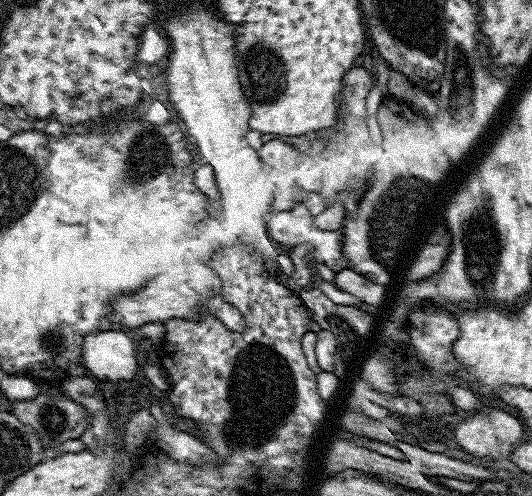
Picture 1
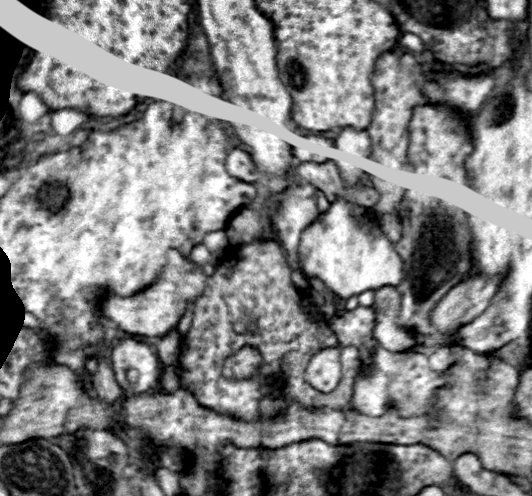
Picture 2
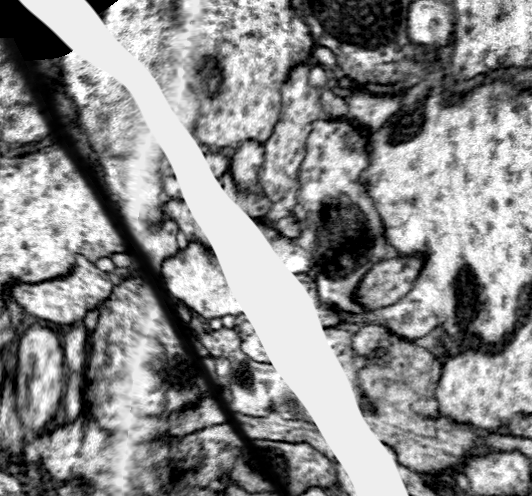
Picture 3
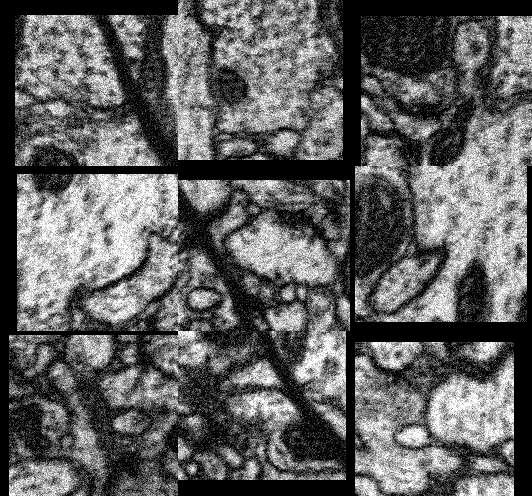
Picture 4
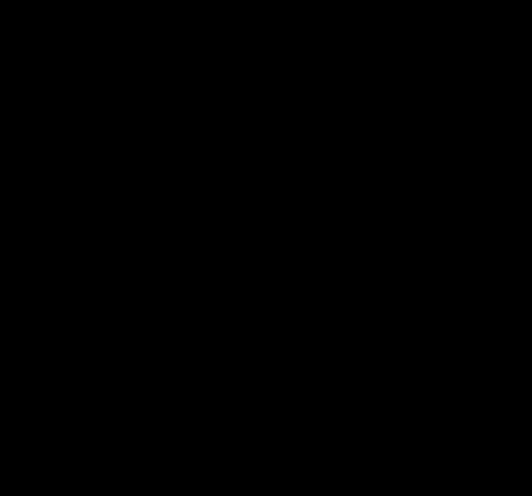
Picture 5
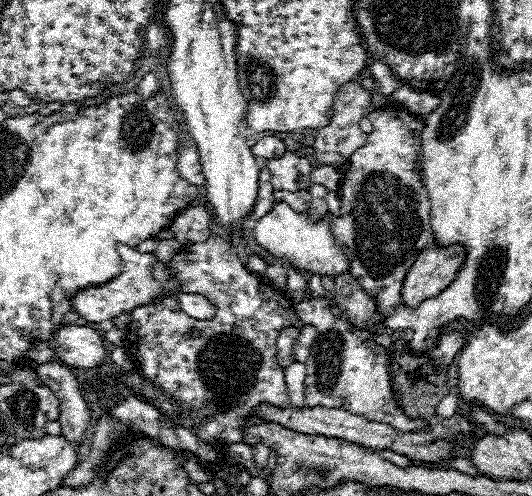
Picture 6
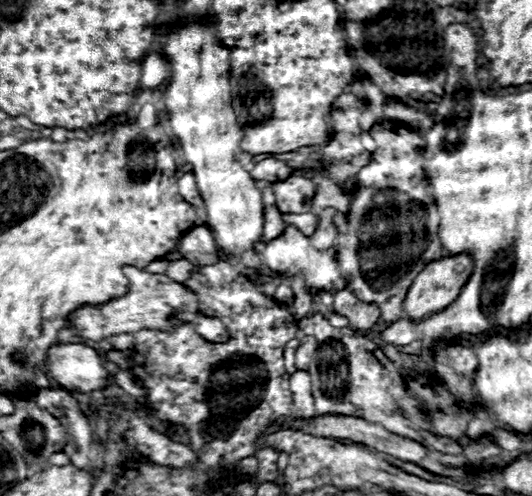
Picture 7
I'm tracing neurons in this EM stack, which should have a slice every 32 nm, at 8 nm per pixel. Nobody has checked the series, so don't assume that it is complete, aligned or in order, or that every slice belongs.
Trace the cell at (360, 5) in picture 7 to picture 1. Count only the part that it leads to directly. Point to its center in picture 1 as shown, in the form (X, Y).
(404, 4)

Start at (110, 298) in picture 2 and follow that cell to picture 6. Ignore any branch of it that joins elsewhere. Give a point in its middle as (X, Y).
(142, 275)

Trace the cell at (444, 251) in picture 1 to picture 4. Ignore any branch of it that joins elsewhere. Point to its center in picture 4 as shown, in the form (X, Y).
(406, 279)

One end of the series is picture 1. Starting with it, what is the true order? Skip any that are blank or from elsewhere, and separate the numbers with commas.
1, 7, 6, 4, 3, 2

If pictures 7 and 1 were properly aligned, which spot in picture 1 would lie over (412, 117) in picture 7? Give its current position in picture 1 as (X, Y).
(415, 99)

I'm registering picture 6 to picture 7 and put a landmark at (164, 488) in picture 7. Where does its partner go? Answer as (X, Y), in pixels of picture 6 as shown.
(161, 463)

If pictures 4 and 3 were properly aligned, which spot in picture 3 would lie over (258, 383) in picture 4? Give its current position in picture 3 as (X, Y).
(216, 421)

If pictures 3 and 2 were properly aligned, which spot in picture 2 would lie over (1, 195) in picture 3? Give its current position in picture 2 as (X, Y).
(95, 184)

